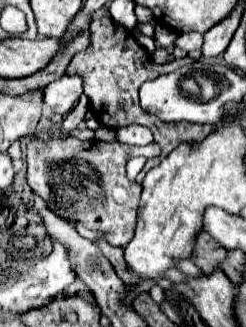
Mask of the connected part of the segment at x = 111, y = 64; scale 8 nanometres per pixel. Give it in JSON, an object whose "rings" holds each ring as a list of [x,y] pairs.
{"rings":[[[102,17],[102,19],[94,19],[90,23],[90,45],[88,49],[76,53],[66,69],[66,75],[78,75],[84,79],[84,93],[90,99],[90,109],[96,115],[96,119],[110,127],[110,129],[118,129],[118,127],[126,127],[132,123],[144,125],[154,133],[154,141],[160,145],[162,155],[154,161],[148,161],[148,167],[152,167],[150,163],[158,163],[160,159],[164,159],[178,143],[184,141],[196,141],[196,139],[204,139],[210,131],[212,125],[200,125],[200,123],[188,123],[188,121],[180,121],[180,123],[164,123],[160,119],[156,119],[156,115],[146,113],[140,103],[138,103],[138,89],[144,81],[148,79],[156,79],[164,73],[176,71],[184,65],[192,63],[190,57],[184,59],[174,59],[172,63],[164,63],[164,65],[156,65],[152,61],[152,57],[148,55],[148,51],[136,43],[132,31],[116,25],[112,19]]]}

